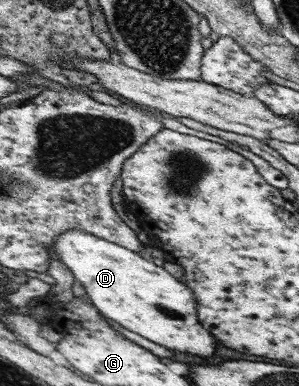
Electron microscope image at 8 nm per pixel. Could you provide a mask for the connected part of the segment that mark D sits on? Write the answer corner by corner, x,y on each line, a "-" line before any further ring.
71,229
59,236
54,250
57,250
60,262
71,271
75,282
81,283
95,308
103,310
113,322
177,352
203,358
215,354
217,340
197,322
198,296
152,260
81,229

